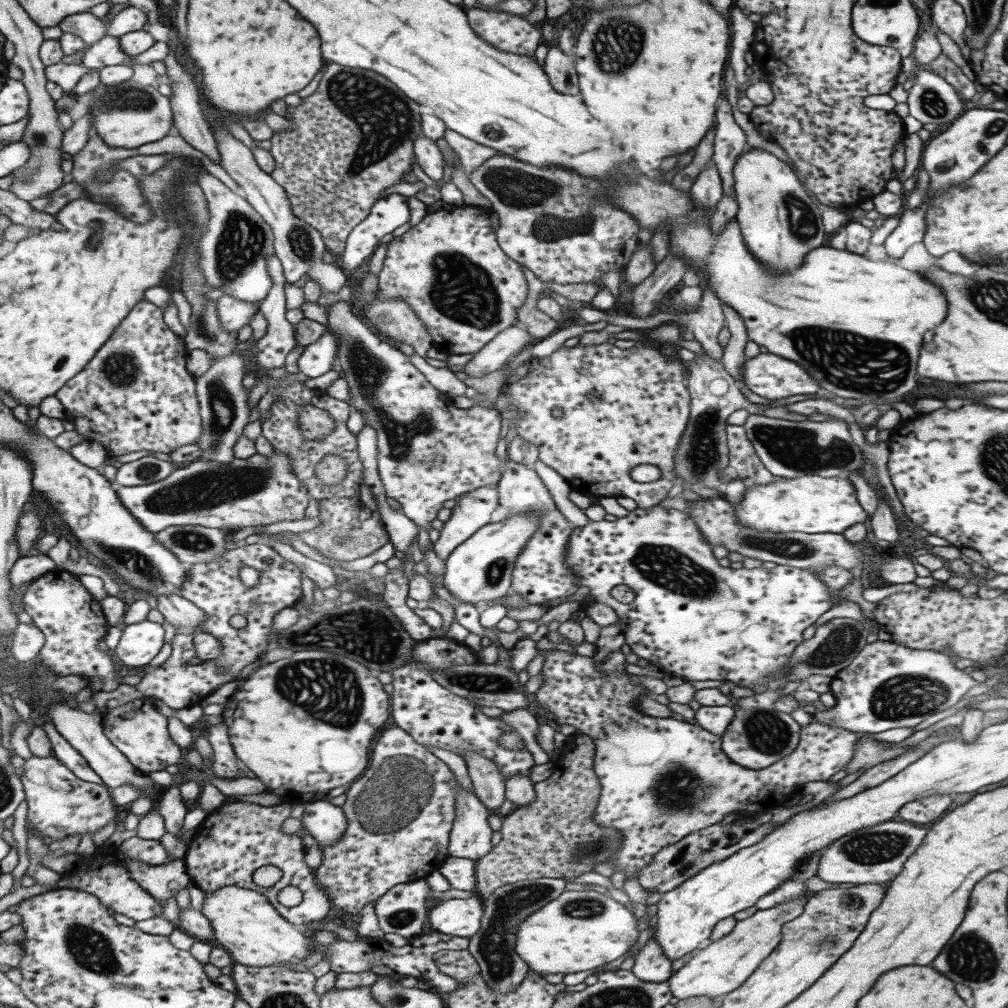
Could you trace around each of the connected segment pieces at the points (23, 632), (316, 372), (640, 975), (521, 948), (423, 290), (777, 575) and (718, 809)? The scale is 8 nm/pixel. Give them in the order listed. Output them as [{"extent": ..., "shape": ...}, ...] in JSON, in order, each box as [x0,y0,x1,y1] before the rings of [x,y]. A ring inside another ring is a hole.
[{"extent":[11,623,45,662],"shape":[[[21,623],[14,634],[11,652],[17,661],[29,662],[38,658],[45,643],[45,633],[35,623]]]},{"extent":[295,332,336,378],"shape":[[[325,332],[309,345],[304,346],[295,364],[298,372],[307,378],[317,378],[331,370],[331,364],[335,360],[336,336]]]},{"extent":[630,935,671,982],"shape":[[[653,935],[634,956],[630,972],[641,982],[665,982],[671,976],[670,960],[663,956]]]},{"extent":[514,889,636,975],"shape":[[[591,889],[563,891],[527,916],[515,932],[514,952],[535,975],[573,974],[607,964],[636,943],[636,918],[626,904]]]},{"extent":[377,206,527,354],"shape":[[[459,206],[453,210],[429,210],[425,216],[417,223],[416,226],[411,227],[402,236],[395,237],[387,245],[385,257],[382,260],[381,269],[377,273],[378,295],[384,300],[388,301],[392,298],[399,297],[403,299],[413,312],[419,317],[419,320],[426,326],[428,333],[431,335],[432,344],[439,352],[443,354],[474,354],[484,344],[487,344],[498,332],[505,330],[517,324],[516,310],[524,303],[527,298],[526,280],[523,277],[523,272],[520,266],[511,260],[497,244],[496,237],[493,230],[491,230],[491,221],[489,221],[489,212],[483,208],[475,206]]]},{"extent":[564,504,832,688],"shape":[[[659,504],[647,509],[637,507],[632,512],[626,512],[625,516],[618,517],[615,521],[603,519],[599,522],[591,521],[590,524],[574,527],[566,540],[564,559],[567,567],[573,571],[573,577],[577,579],[576,586],[579,588],[583,586],[583,588],[589,590],[589,595],[585,598],[584,605],[593,602],[607,604],[617,615],[623,627],[623,636],[627,638],[626,644],[631,648],[632,652],[638,657],[642,657],[643,660],[654,664],[664,673],[678,677],[683,676],[686,679],[697,680],[697,682],[701,682],[701,680],[726,680],[725,682],[727,683],[733,683],[733,686],[737,685],[743,688],[755,688],[755,686],[767,684],[768,681],[774,678],[772,674],[784,667],[795,646],[802,641],[801,632],[808,626],[813,625],[813,622],[819,616],[832,607],[828,588],[821,581],[815,579],[809,573],[809,570],[792,568],[787,565],[777,565],[775,568],[769,568],[769,570],[762,567],[753,568],[752,570],[721,568],[711,553],[710,545],[704,542],[702,534],[698,531],[692,518],[686,512],[659,507]],[[619,584],[628,586],[633,590],[634,601],[624,604],[609,595],[609,590],[613,586],[619,586]]]},{"extent":[534,649,860,877],"shape":[[[557,649],[546,650],[543,656],[542,667],[539,672],[542,676],[542,683],[534,692],[534,702],[537,704],[537,708],[541,709],[543,712],[549,712],[551,716],[554,716],[553,720],[557,724],[569,724],[569,726],[573,726],[573,728],[577,730],[578,734],[591,738],[591,742],[594,744],[595,748],[595,764],[593,770],[600,786],[600,793],[594,808],[592,822],[603,828],[614,828],[622,834],[618,851],[615,851],[615,854],[608,861],[614,872],[623,872],[626,877],[632,876],[632,874],[638,876],[638,872],[642,870],[642,868],[645,868],[650,863],[653,856],[656,855],[656,852],[659,852],[662,848],[665,848],[669,844],[675,844],[678,840],[681,840],[684,836],[687,836],[692,832],[707,828],[716,822],[720,822],[722,818],[727,816],[727,814],[746,812],[746,810],[749,810],[749,808],[747,808],[749,804],[763,804],[763,802],[766,802],[768,805],[782,805],[786,799],[796,793],[796,790],[807,781],[826,781],[829,776],[833,776],[835,772],[844,770],[844,768],[848,766],[848,762],[852,759],[852,754],[854,754],[856,742],[860,740],[860,735],[858,733],[852,733],[843,730],[842,728],[827,726],[821,722],[810,722],[807,725],[800,727],[798,743],[791,751],[791,754],[788,754],[787,756],[776,760],[773,764],[755,772],[755,770],[743,768],[738,764],[732,763],[721,750],[721,737],[716,734],[711,734],[711,732],[707,732],[699,725],[686,723],[685,720],[682,720],[679,717],[659,718],[645,716],[645,714],[641,714],[639,710],[635,710],[635,703],[638,702],[638,698],[640,696],[650,696],[650,693],[644,687],[632,684],[629,681],[630,674],[623,669],[624,664],[625,656],[620,650],[608,654],[600,662],[598,667],[596,667],[593,657],[581,656],[577,655],[577,653],[573,656],[573,654],[570,654],[569,652]]]}]

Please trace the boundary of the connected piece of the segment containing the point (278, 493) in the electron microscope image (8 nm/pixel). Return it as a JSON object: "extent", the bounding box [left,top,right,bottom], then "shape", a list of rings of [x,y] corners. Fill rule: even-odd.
{"extent":[114,454,309,532],"shape":[[[253,454],[251,458],[241,460],[231,458],[229,464],[219,464],[215,460],[195,460],[185,468],[174,469],[167,478],[151,484],[120,487],[114,489],[119,504],[135,517],[147,532],[159,532],[168,526],[205,526],[207,528],[245,528],[245,526],[265,526],[281,520],[301,520],[309,504],[307,487],[295,478],[291,472],[289,460],[283,454],[261,456]]]}

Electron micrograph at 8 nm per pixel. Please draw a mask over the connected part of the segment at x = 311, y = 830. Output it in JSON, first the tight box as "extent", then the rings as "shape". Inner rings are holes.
{"extent":[300,798,346,846],"shape":[[[322,798],[303,803],[300,824],[312,836],[317,846],[330,845],[343,834],[346,818],[341,808]]]}

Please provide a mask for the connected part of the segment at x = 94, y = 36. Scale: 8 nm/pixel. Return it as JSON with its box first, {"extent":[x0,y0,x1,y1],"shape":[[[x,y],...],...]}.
{"extent":[57,12,107,45],"shape":[[[81,12],[67,16],[66,19],[57,24],[57,29],[60,32],[75,34],[83,41],[84,45],[91,45],[107,34],[107,28],[103,25],[103,21],[103,19],[95,18],[88,12]]]}

